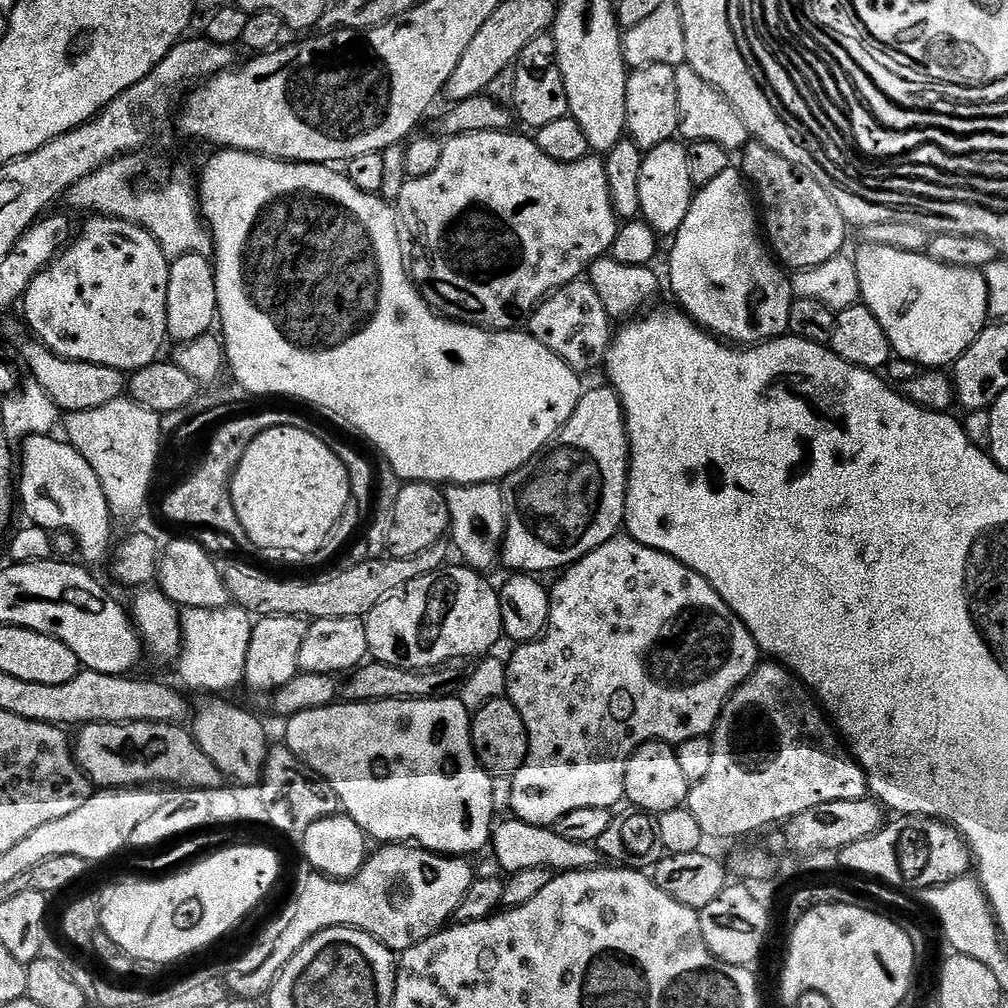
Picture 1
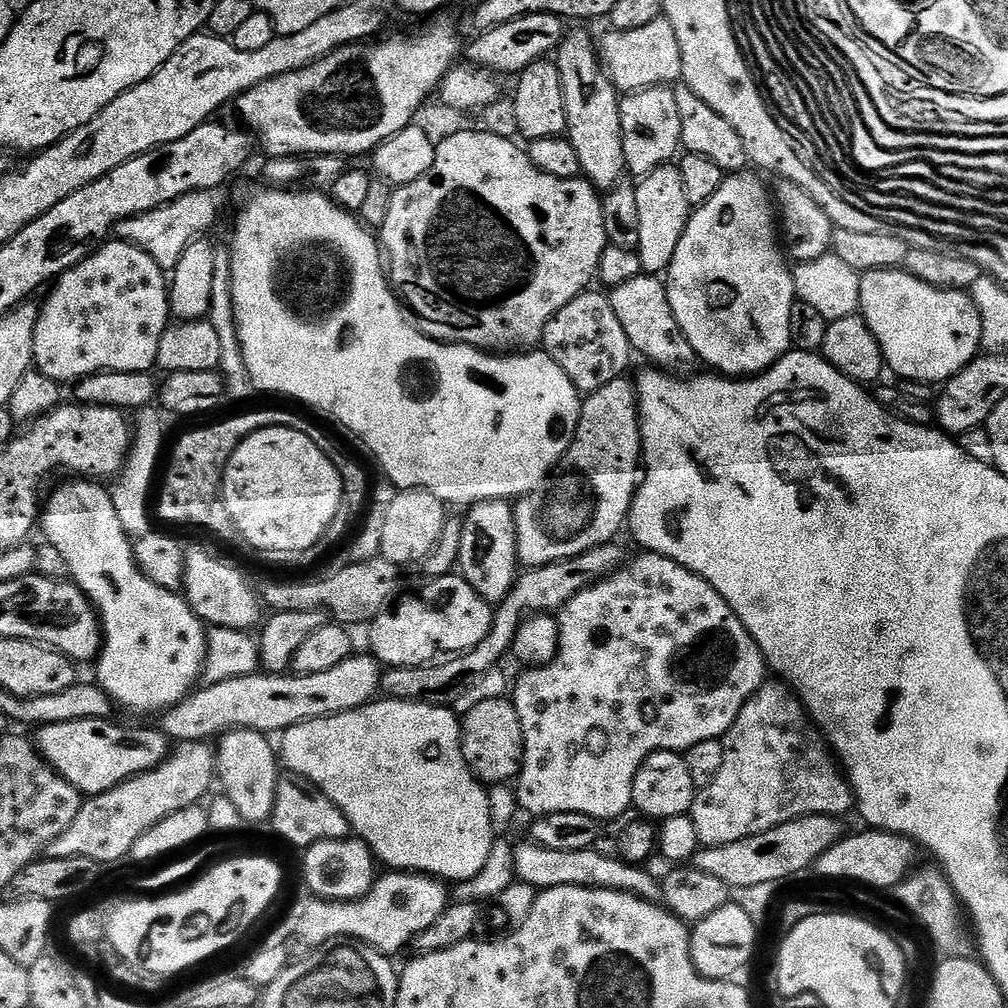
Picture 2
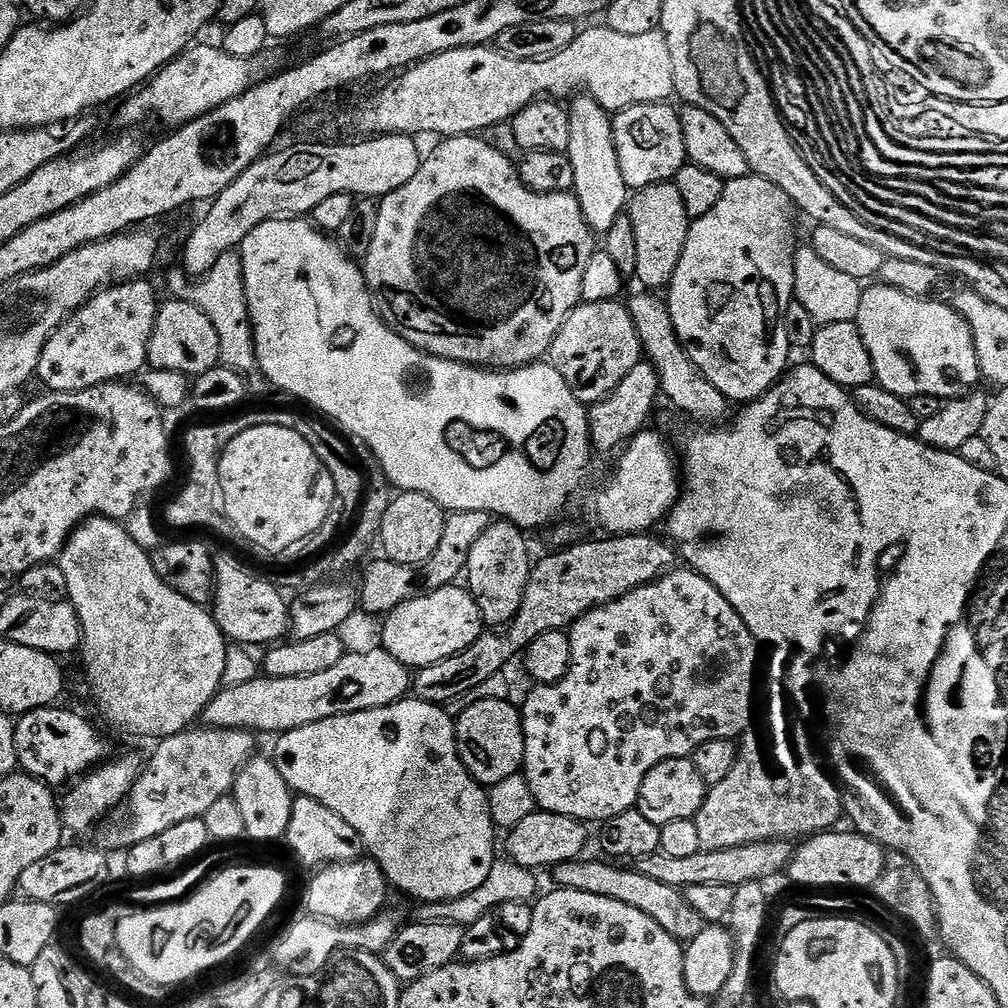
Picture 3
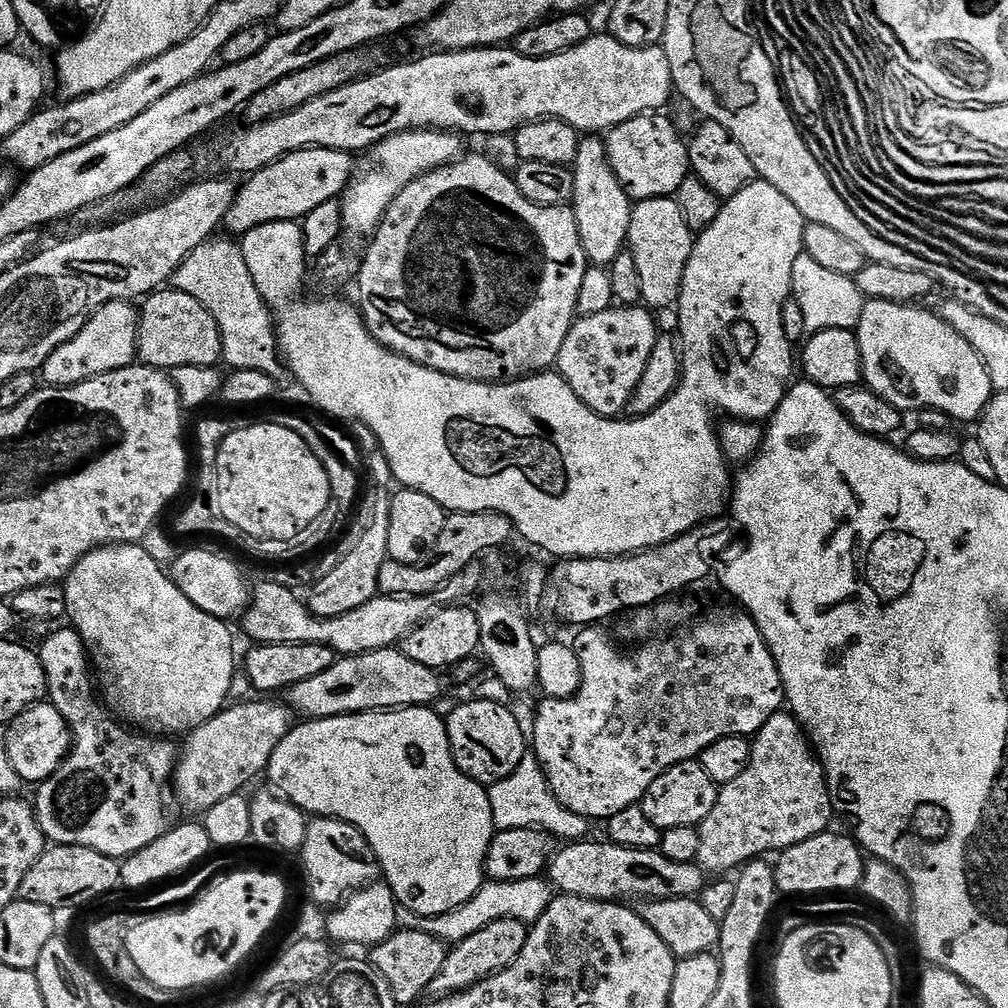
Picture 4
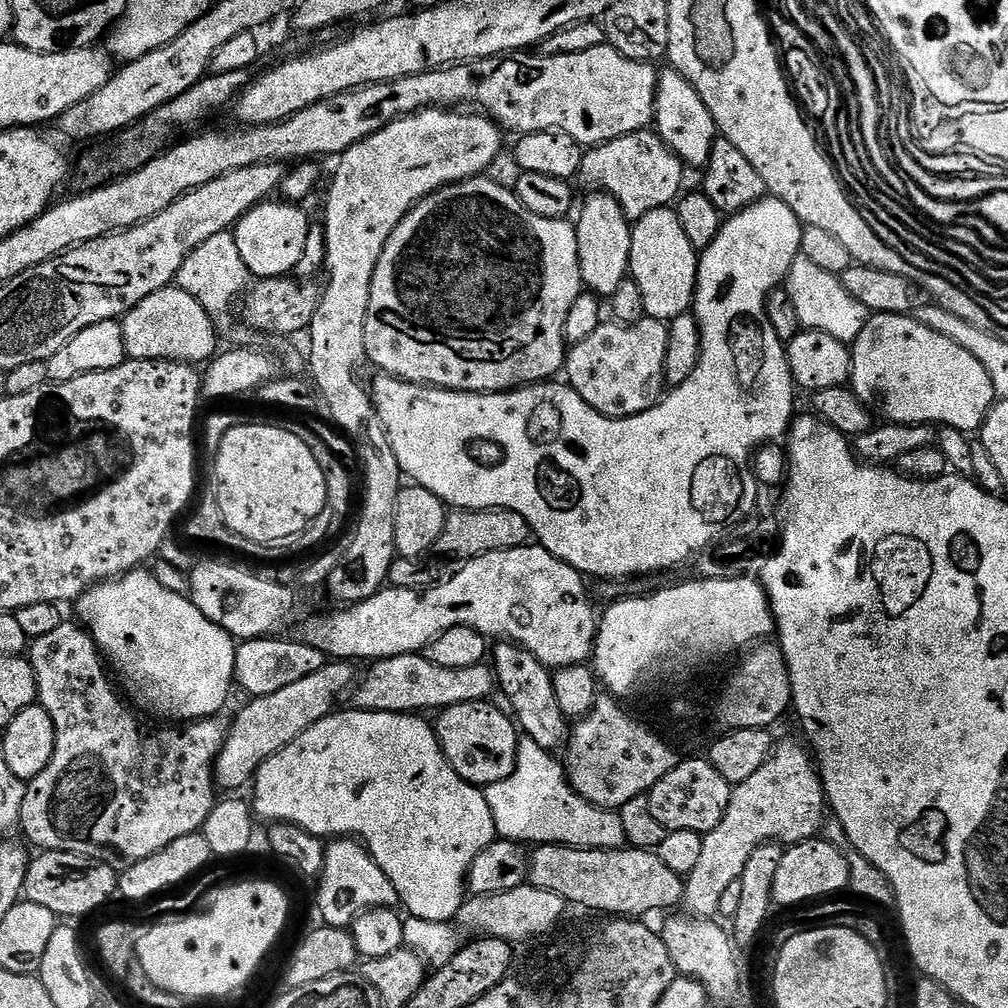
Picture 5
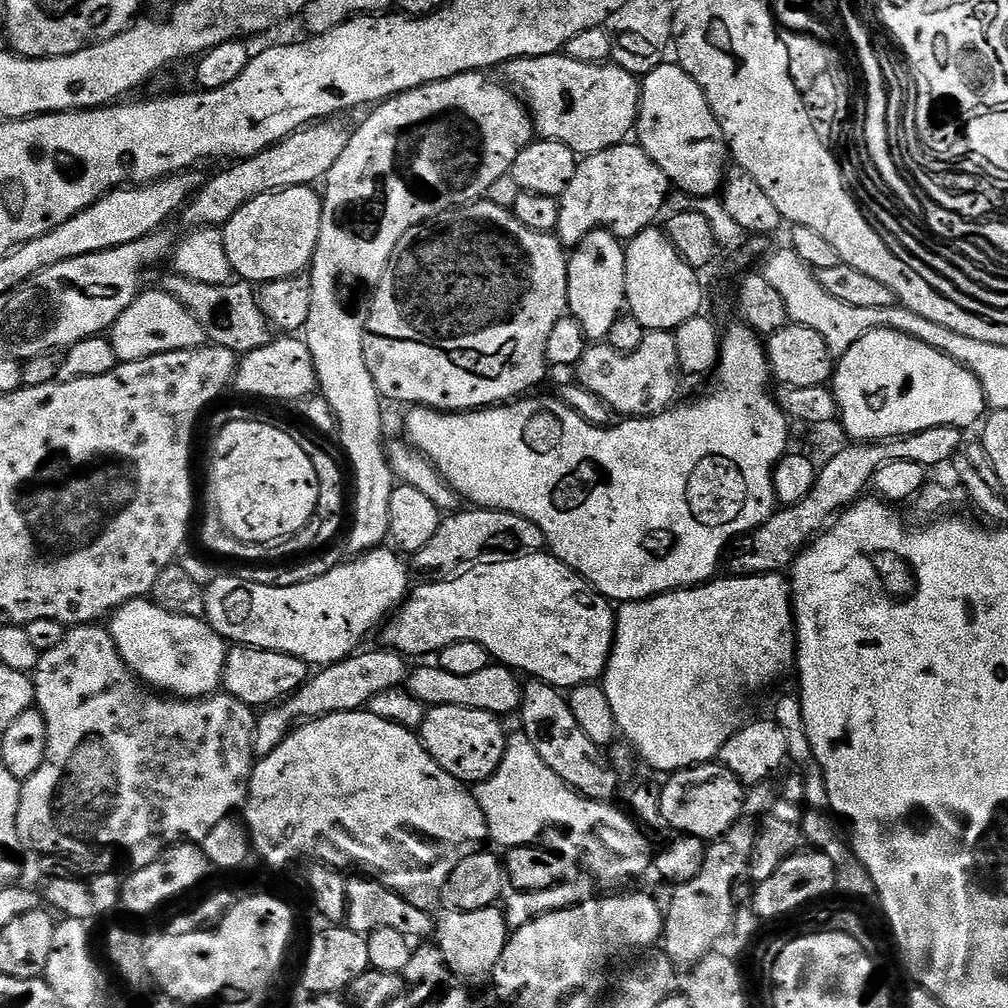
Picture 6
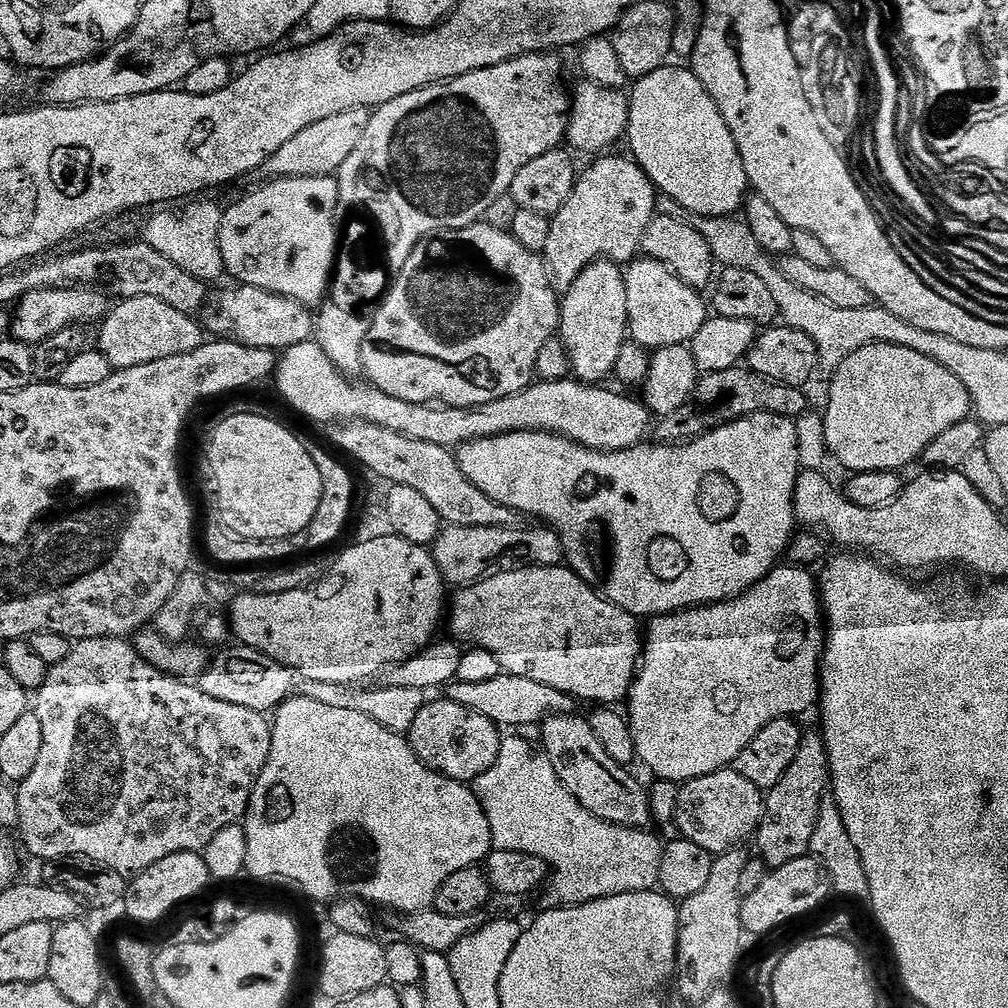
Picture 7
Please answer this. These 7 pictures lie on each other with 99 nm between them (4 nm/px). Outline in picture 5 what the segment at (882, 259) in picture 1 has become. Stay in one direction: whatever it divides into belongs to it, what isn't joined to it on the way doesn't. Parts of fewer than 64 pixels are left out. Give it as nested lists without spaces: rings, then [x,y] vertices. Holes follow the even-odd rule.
[[[869,315],[851,350],[852,391],[873,413],[881,412],[883,419],[893,424],[948,425],[972,434],[998,399],[986,366],[958,342],[922,326],[915,315]]]

